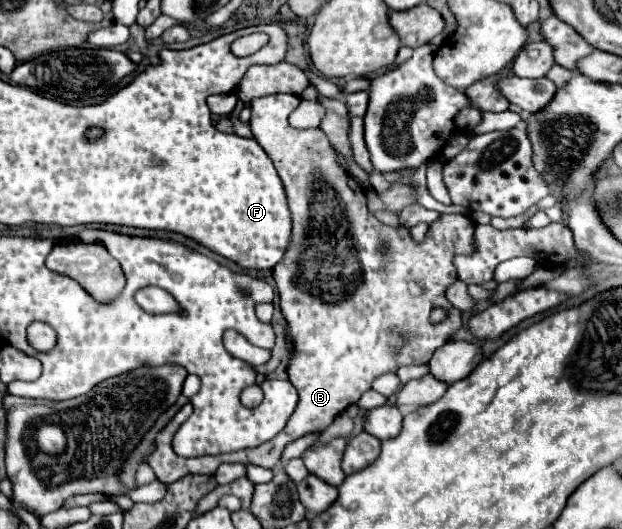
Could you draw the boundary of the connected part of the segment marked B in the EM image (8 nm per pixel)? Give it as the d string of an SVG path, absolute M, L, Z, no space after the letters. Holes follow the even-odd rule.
M272 94L256 98L250 104L252 108L250 128L254 140L264 148L264 152L274 162L278 176L284 184L292 216L290 250L286 250L286 258L282 258L282 262L274 266L274 280L280 294L280 308L288 322L288 334L294 344L292 358L288 364L288 380L298 390L300 396L298 406L290 422L286 424L284 432L280 432L266 444L260 444L258 448L234 454L220 454L220 456L182 458L172 450L172 436L192 412L192 406L184 404L178 410L178 414L158 432L156 448L146 458L146 462L156 472L156 480L164 484L176 482L178 478L184 478L188 474L212 476L222 462L242 462L242 464L256 464L262 468L276 468L286 444L306 434L326 430L340 412L344 412L350 404L356 404L358 398L366 390L370 390L374 378L386 372L396 372L400 366L430 362L432 354L462 326L462 312L448 302L446 288L456 282L456 268L452 264L452 258L456 254L462 254L464 250L472 250L472 234L474 234L472 220L464 214L442 214L438 220L430 224L426 238L422 242L412 240L410 228L406 226L382 224L368 210L364 188L338 164L336 152L332 150L326 134L320 128L298 130L288 124L288 116L299 103L300 100L295 95ZM432 308L444 308L450 314L450 318L434 326L430 322Z

